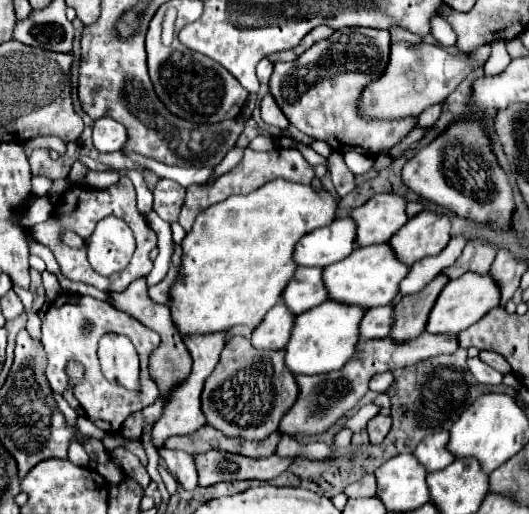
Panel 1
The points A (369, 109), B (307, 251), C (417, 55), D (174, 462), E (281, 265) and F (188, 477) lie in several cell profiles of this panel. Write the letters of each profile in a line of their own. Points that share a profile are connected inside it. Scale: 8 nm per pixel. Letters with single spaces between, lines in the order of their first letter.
A C
B
D F
E

